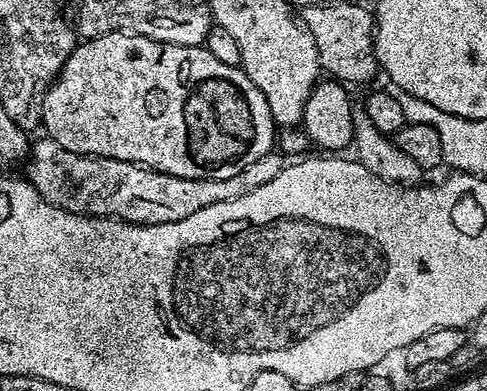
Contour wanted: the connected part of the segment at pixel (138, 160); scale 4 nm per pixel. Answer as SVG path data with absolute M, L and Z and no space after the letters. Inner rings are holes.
M108 32L93 40L82 39L74 47L53 85L45 92L41 103L40 127L45 128L44 135L48 139L54 140L59 146L63 146L63 150L71 150L77 156L115 158L123 162L139 164L142 168L171 174L175 178L195 178L196 180L235 178L235 174L247 170L247 166L251 166L251 162L259 162L259 158L263 158L275 148L275 132L273 136L275 125L271 118L271 110L267 106L267 98L263 98L259 86L255 86L255 82L251 82L251 78L247 78L247 74L241 67L224 65L204 46L161 44L157 40L146 36L135 36L131 32Z

